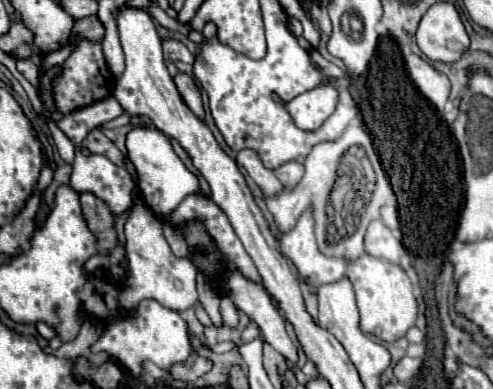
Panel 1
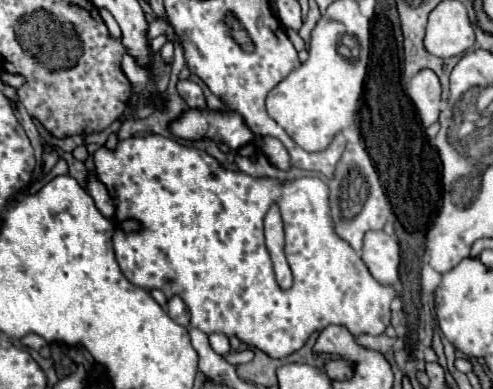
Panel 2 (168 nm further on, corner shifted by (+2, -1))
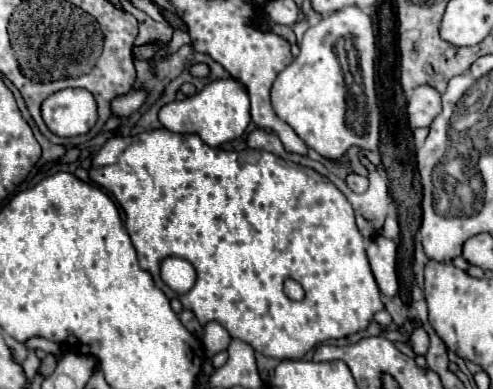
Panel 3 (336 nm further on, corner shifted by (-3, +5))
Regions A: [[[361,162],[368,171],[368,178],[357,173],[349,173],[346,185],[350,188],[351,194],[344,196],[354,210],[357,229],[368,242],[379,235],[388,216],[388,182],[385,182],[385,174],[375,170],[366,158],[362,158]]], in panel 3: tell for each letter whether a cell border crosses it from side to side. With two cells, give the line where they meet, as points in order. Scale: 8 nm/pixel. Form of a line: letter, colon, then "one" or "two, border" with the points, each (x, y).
A: two, border (368, 178), (365, 191), (360, 193), (351, 191)

